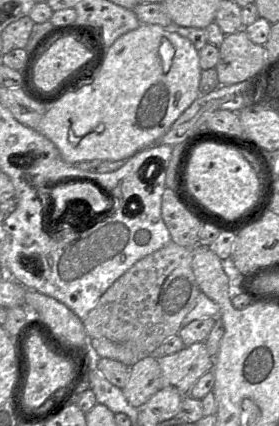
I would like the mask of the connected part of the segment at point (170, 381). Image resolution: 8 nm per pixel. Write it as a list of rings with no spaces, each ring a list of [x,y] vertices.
[[[205,341],[184,346],[180,351],[157,357],[162,371],[162,388],[177,390],[182,395],[189,395],[191,388],[206,372],[212,371],[214,359],[209,355]]]

